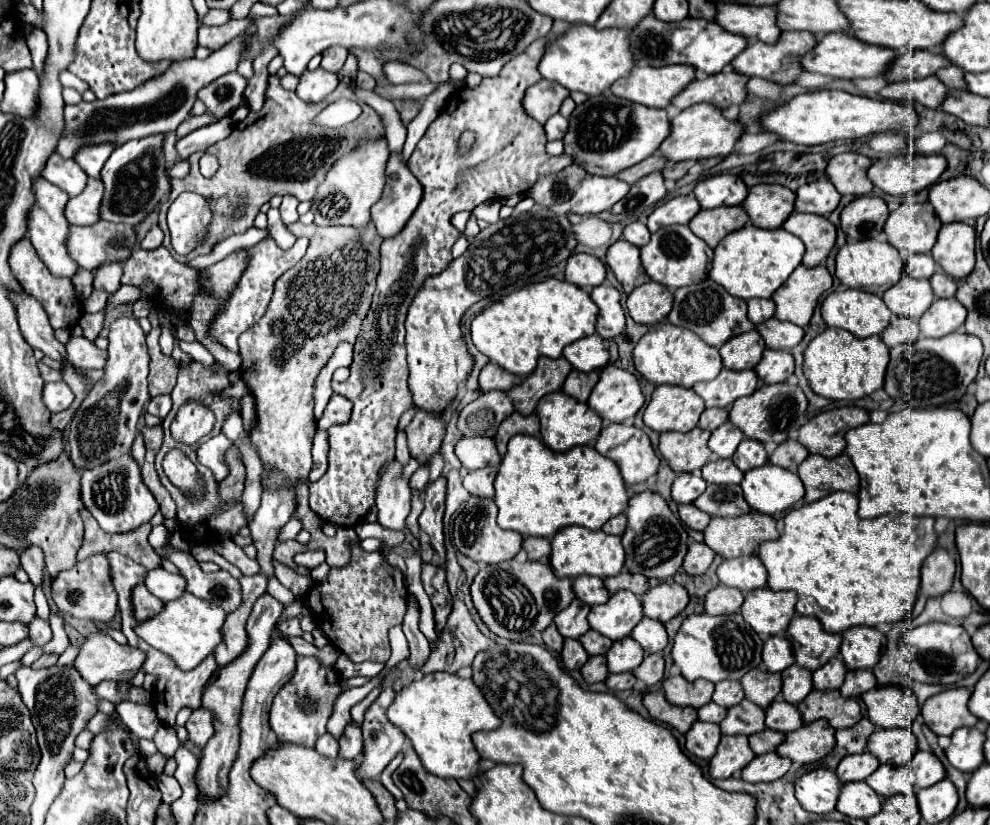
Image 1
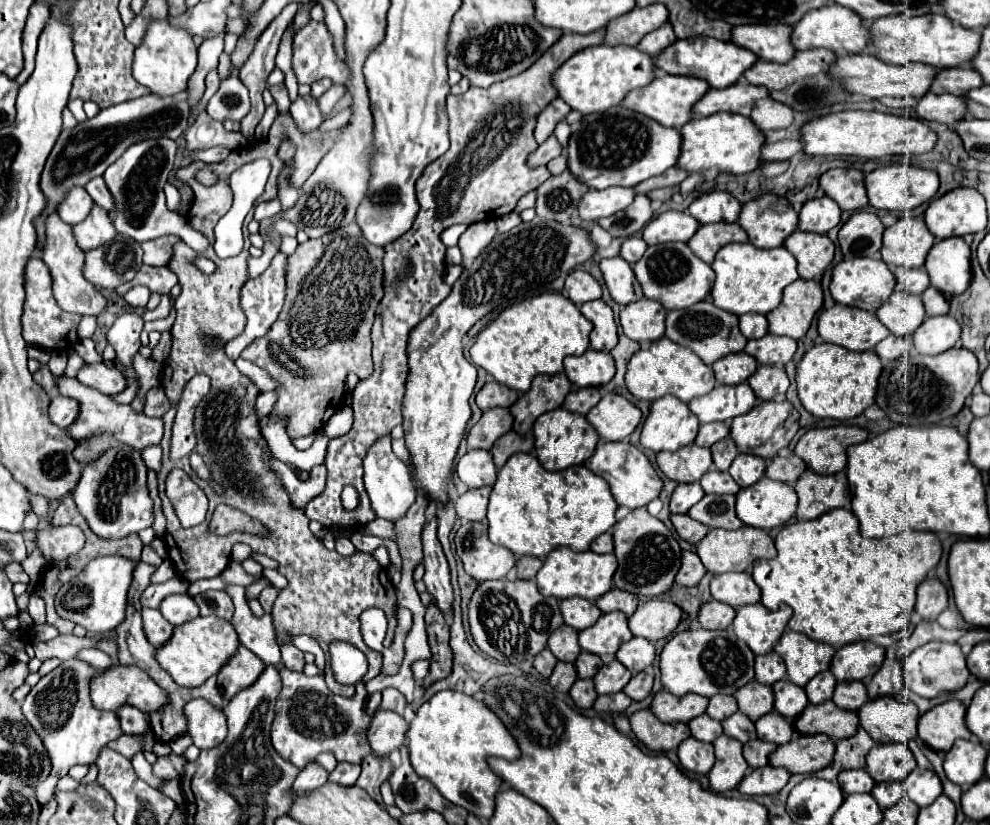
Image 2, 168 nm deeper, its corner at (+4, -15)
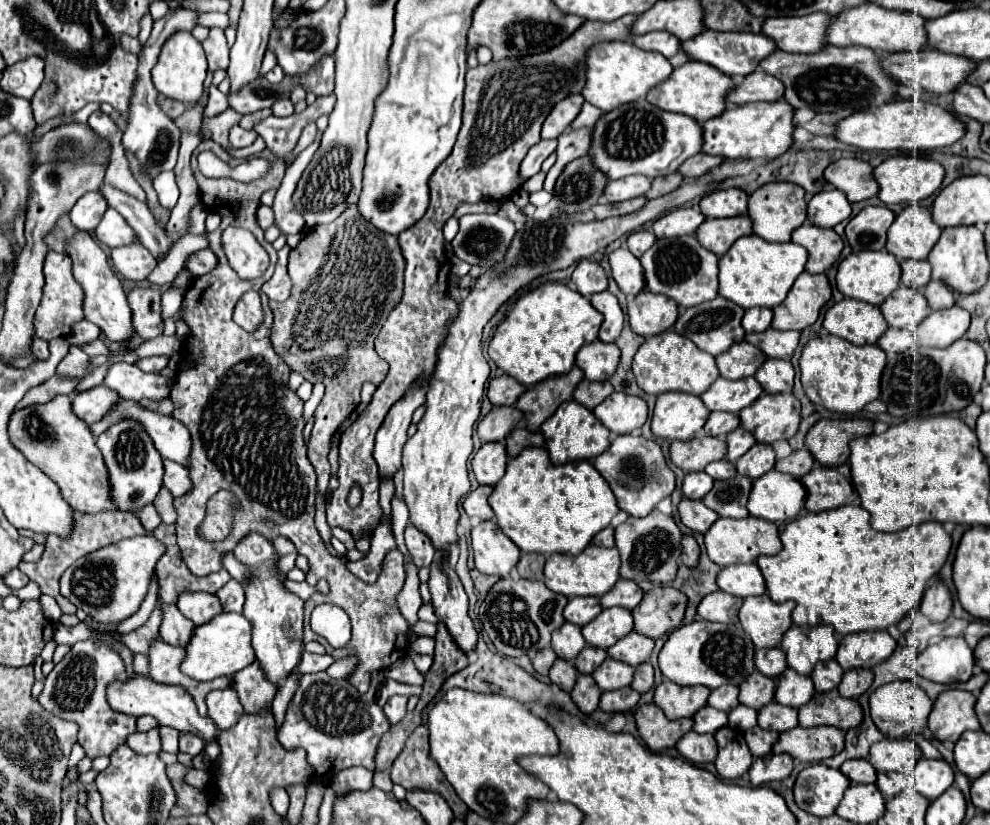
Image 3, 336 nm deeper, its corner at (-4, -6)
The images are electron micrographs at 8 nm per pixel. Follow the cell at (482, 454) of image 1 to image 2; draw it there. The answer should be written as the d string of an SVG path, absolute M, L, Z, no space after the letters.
M467 451L457 461L457 475L469 489L491 487L497 479L497 469L493 463L491 451Z

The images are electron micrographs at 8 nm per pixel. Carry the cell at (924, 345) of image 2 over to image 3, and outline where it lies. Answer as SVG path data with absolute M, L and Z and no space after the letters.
M951 306L947 310L937 310L931 312L925 322L921 322L917 336L919 344L923 346L933 346L933 348L947 348L955 340L963 338L969 328L969 312Z

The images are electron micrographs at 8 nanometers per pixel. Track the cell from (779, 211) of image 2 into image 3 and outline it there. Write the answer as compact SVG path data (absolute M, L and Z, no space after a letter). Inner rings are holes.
M771 182L761 188L757 188L749 196L749 218L753 220L753 232L761 236L767 242L789 242L791 232L799 228L805 222L805 190L793 182ZM793 192L793 202L789 200L789 194Z

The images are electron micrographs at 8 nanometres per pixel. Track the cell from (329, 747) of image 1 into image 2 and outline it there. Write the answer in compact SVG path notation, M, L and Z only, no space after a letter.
M309 763L309 765L299 773L299 777L295 779L293 789L295 789L295 793L305 795L305 793L309 793L309 791L325 785L325 783L327 783L327 775L329 775L329 773L327 773L323 767L319 767L317 763Z

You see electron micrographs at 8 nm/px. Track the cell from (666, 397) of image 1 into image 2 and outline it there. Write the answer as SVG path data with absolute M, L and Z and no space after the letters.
M661 397L651 403L651 413L643 423L641 431L641 445L645 449L651 449L655 453L659 451L677 451L685 445L691 445L695 441L699 429L699 419L689 411L687 403L681 403L675 397Z

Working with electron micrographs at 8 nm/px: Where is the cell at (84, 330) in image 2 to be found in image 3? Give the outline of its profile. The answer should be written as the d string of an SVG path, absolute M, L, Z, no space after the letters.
M83 320L83 322L77 322L77 326L73 326L73 334L67 340L71 346L79 346L79 344L85 344L85 342L99 338L99 334L101 334L101 328L97 324Z

